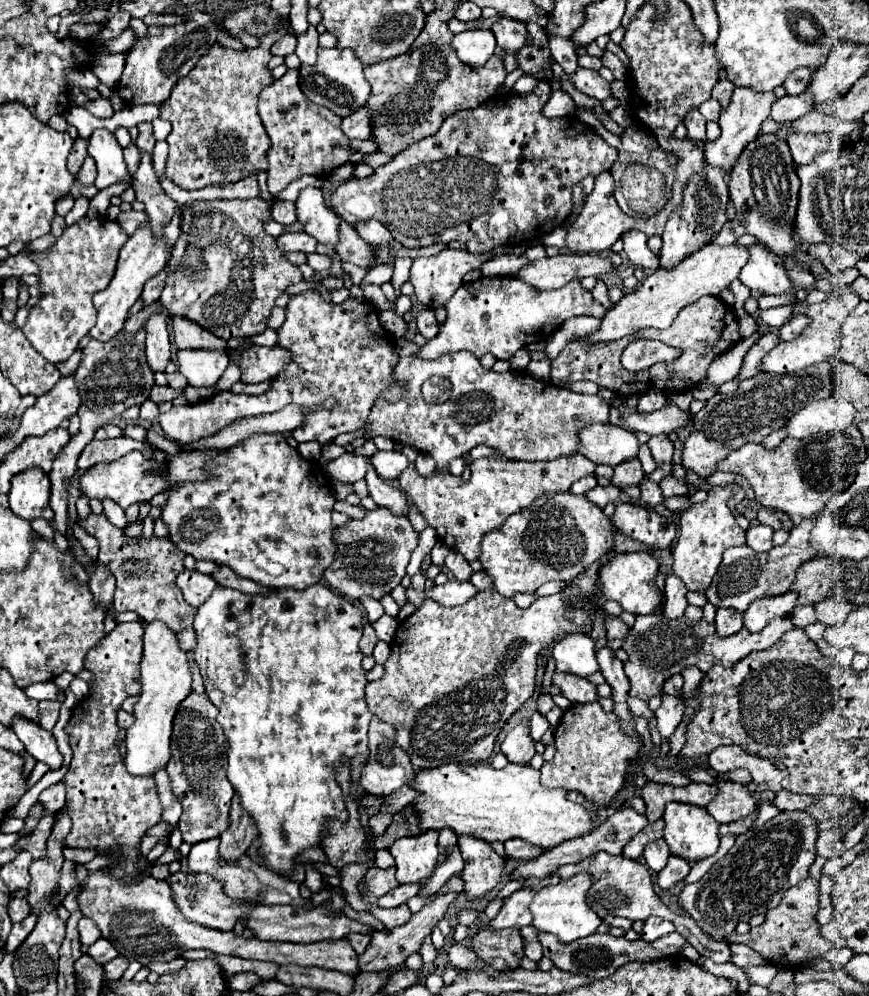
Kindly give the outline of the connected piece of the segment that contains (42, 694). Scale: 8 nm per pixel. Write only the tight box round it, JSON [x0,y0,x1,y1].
[26,682,58,700]

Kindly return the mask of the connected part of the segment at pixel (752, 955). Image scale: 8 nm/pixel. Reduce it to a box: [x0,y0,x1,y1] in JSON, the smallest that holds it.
[729,943,767,968]

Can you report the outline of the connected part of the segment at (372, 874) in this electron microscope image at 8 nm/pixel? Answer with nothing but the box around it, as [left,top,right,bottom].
[360,866,400,906]

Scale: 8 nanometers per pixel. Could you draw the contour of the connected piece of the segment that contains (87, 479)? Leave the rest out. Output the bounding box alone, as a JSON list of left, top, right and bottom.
[80,450,168,510]

